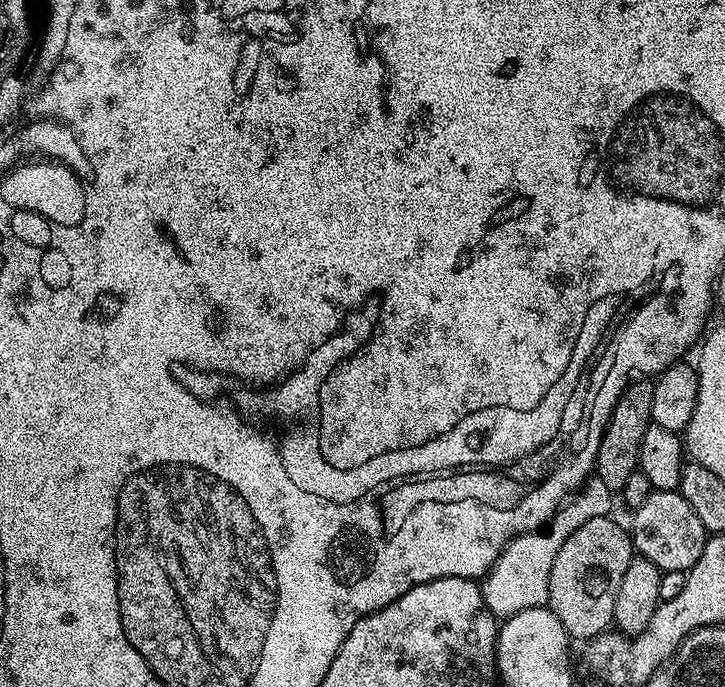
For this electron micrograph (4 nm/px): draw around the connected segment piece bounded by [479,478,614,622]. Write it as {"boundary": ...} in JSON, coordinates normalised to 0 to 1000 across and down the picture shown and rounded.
{"boundary":[[[812,697],[788,726],[772,734],[761,755],[749,769],[705,782],[679,828],[661,846],[665,870],[676,894],[683,897],[686,904],[694,905],[720,888],[752,884],[759,865],[759,830],[764,824],[764,812],[775,796],[775,789],[781,789],[781,783],[786,783],[786,777],[792,777],[792,771],[797,771],[803,760],[840,750],[846,744],[844,728],[847,718],[841,707],[836,707],[836,702]]]}

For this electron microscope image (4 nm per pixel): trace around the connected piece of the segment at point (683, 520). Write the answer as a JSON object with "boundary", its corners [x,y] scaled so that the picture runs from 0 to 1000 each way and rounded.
{"boundary":[[[901,713],[897,725],[886,731],[870,747],[869,779],[872,796],[887,814],[902,818],[912,834],[946,833],[968,812],[968,801],[977,787],[978,774],[968,766],[963,748],[957,748],[952,731],[941,725],[937,713],[930,716],[908,716]]]}

